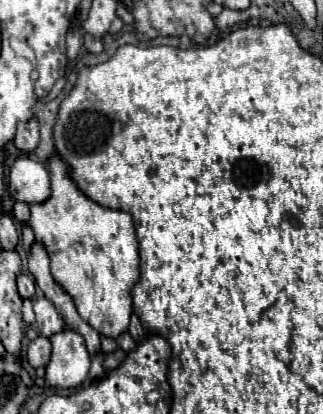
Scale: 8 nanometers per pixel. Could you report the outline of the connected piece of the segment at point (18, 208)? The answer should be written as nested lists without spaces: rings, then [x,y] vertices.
[[[16,201],[13,205],[13,212],[18,223],[28,225],[30,219],[29,205]]]

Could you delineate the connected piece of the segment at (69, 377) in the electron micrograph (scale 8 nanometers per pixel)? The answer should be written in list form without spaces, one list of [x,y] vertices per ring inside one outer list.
[[[63,329],[61,333],[51,337],[51,345],[53,345],[53,353],[47,365],[45,383],[57,389],[79,387],[85,381],[91,363],[91,357],[87,353],[81,335]]]

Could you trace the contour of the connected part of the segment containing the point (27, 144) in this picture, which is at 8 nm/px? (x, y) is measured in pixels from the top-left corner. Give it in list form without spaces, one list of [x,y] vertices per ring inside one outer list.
[[[31,119],[27,123],[19,123],[13,143],[23,155],[33,153],[37,149],[37,145],[39,145],[39,125],[37,125],[37,121]]]

